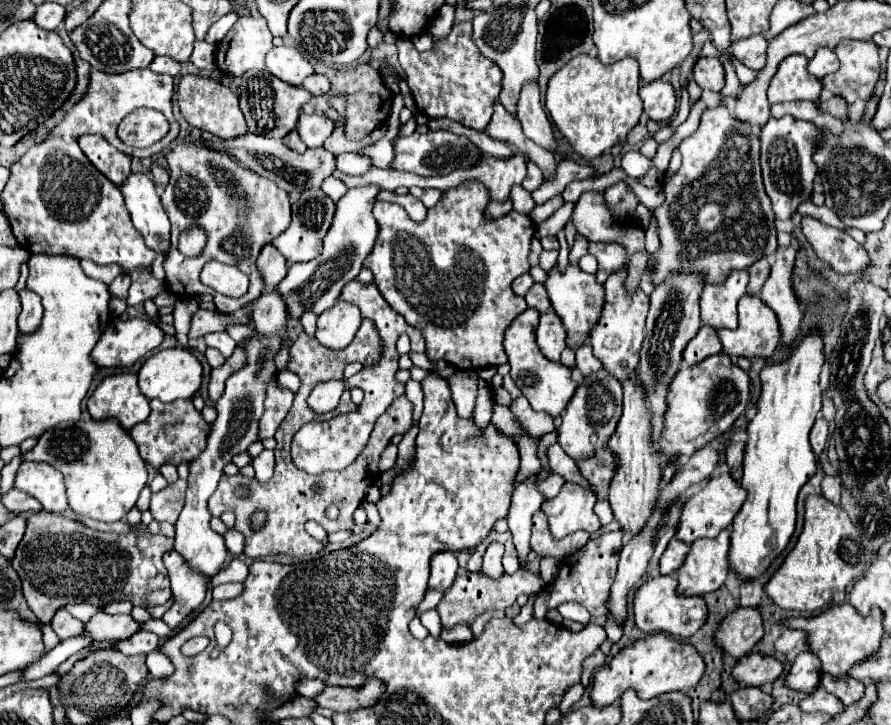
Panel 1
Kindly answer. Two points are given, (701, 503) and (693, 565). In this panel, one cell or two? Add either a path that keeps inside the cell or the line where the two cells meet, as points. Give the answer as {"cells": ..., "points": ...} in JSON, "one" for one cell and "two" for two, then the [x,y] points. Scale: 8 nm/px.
{"cells":"two","points":[[690,545],[692,545],[692,542],[702,538],[716,538],[722,530],[725,530],[727,527],[730,528]]}

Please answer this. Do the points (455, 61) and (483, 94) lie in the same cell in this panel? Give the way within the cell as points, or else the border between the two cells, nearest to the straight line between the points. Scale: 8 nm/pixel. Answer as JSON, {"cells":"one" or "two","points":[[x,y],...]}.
{"cells":"one","points":[[468,73],[478,92]]}

